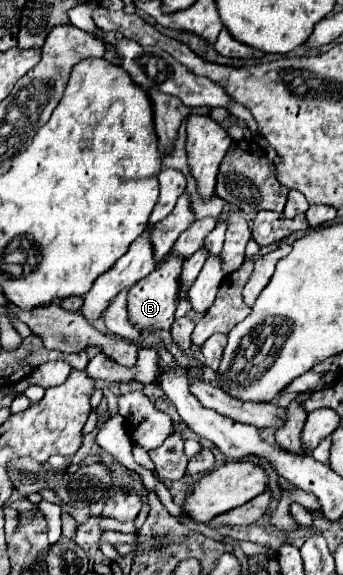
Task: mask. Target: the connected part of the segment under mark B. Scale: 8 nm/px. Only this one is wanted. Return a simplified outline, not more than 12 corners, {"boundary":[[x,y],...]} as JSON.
{"boundary":[[171,256],[131,286],[135,328],[169,330],[181,264]]}

